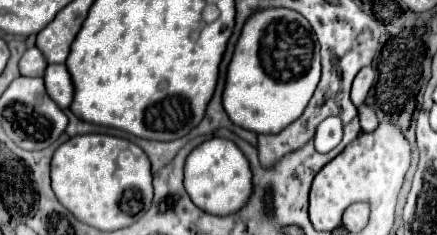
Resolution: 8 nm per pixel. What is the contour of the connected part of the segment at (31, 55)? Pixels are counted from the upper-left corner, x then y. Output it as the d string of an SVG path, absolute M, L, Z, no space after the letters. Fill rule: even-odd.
M28 48L20 62L20 74L22 76L42 76L46 66L48 66L48 62L42 56L42 52L38 48Z

